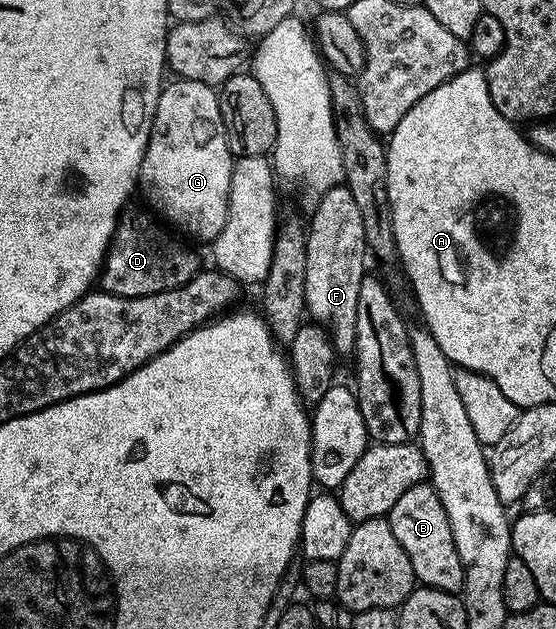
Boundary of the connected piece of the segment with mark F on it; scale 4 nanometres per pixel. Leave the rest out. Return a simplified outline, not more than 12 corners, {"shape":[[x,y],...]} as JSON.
{"shape":[[339,184],[307,221],[306,314],[358,348],[363,214]]}

